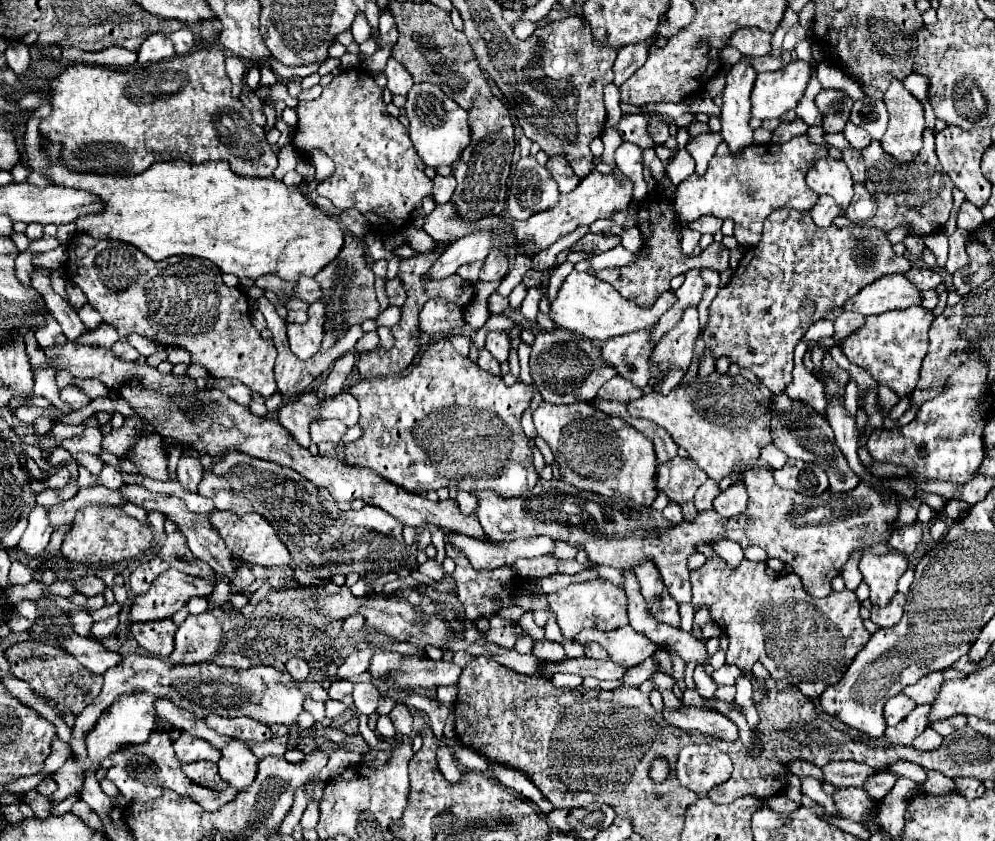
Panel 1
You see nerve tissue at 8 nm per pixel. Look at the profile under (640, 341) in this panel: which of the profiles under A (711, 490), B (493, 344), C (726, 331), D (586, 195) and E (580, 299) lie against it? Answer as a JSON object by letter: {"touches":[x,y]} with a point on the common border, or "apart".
{"A":"apart","B":"apart","C":"apart","D":"apart","E":{"touches":[624,334]}}

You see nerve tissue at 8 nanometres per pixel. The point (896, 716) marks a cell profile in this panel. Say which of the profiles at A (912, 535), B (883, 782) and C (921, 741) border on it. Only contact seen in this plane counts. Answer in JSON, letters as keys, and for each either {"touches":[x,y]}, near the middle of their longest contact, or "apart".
{"A":"apart","B":"apart","C":"apart"}

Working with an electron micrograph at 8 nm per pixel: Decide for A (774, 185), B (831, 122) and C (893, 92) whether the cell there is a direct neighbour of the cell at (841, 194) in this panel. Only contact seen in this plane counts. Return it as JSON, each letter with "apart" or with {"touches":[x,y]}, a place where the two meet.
{"A":{"touches":[806,174]},"B":"apart","C":"apart"}

